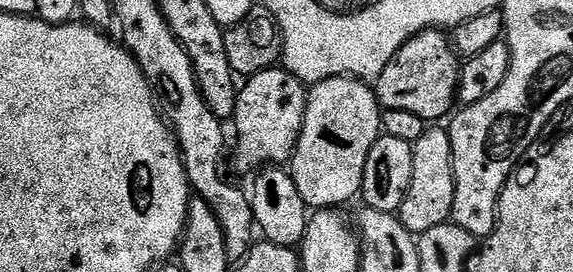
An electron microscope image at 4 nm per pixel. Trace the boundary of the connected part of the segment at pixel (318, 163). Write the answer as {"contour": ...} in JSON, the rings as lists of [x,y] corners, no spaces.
{"contour":[[[334,76],[315,83],[309,89],[302,132],[290,163],[294,184],[298,184],[298,192],[302,192],[302,200],[309,208],[340,208],[343,202],[359,195],[362,172],[366,172],[366,156],[370,156],[370,148],[374,148],[381,133],[382,107],[375,89],[367,81]]]}

